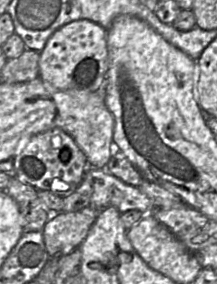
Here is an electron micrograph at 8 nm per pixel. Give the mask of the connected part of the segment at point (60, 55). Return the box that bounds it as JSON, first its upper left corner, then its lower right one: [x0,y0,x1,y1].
[39,19,107,92]

